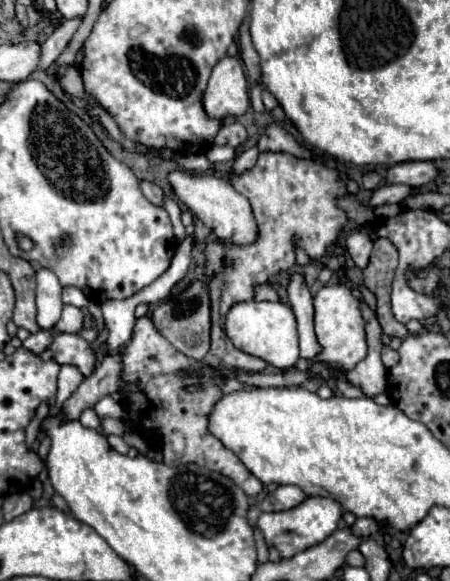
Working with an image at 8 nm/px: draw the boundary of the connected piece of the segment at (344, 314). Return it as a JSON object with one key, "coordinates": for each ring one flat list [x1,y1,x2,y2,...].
{"coordinates":[[340,283,326,285,316,293,314,309,316,309,316,313,314,313,314,331,316,331,316,339,318,339,322,351,318,353,318,357,314,357,310,361,300,359,296,363,296,367,298,369,308,369,314,363,330,363,330,365,338,365,344,371,352,369,358,361,362,361,366,357,364,321,362,321,362,315,360,315,358,299,354,299,350,289,340,285]]}

